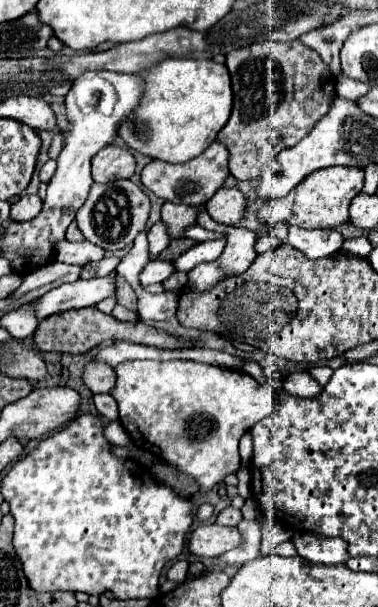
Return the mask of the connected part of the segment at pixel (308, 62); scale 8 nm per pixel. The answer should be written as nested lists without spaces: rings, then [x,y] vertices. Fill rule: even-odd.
[[[300,40],[290,42],[256,42],[246,48],[232,50],[226,56],[226,66],[232,76],[234,110],[228,124],[220,130],[218,142],[230,152],[230,174],[236,180],[252,180],[262,174],[262,168],[284,148],[298,144],[310,134],[314,124],[328,114],[332,100],[336,98],[336,78],[322,62],[316,50],[304,46]]]

